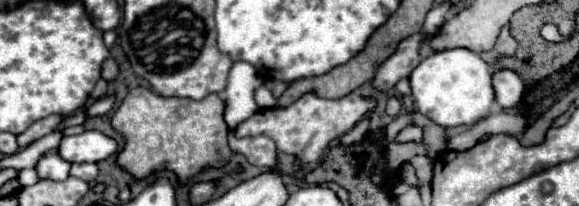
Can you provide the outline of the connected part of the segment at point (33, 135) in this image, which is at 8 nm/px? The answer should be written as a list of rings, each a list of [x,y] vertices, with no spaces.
[[[47,116],[47,118],[43,118],[43,120],[37,120],[37,122],[33,122],[25,132],[21,132],[17,138],[19,138],[19,146],[21,148],[25,148],[27,144],[31,144],[33,140],[37,140],[37,138],[41,138],[41,136],[45,136],[45,134],[49,134],[51,132],[51,116]]]

